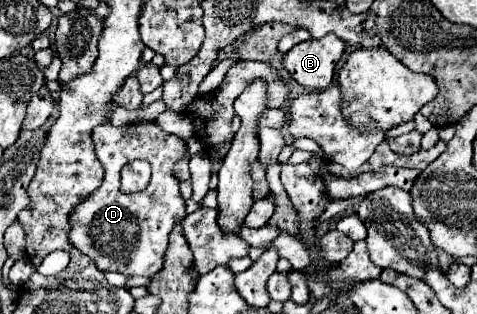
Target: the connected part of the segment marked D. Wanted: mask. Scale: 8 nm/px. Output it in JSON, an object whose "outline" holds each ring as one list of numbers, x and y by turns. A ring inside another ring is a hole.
{"outline":[[142,121,142,123,132,123,132,125,122,125,122,127,114,127,112,123,102,123,92,129,92,143,94,143,96,157,102,163,106,175,104,175,102,185,72,209,72,213,68,217,70,219,70,231,68,231,70,245,74,245,80,253,90,255,90,259,94,259,98,269,104,273,118,271,118,273,150,277,162,269,164,251,168,247,168,235,170,235,174,223,178,223,180,219,186,217,184,199,178,191,180,181,174,177,174,165,186,155,186,143,178,135,166,133,154,121],[132,159,148,161,152,165,152,179,144,191,126,195,126,193,120,193,120,169]]}

